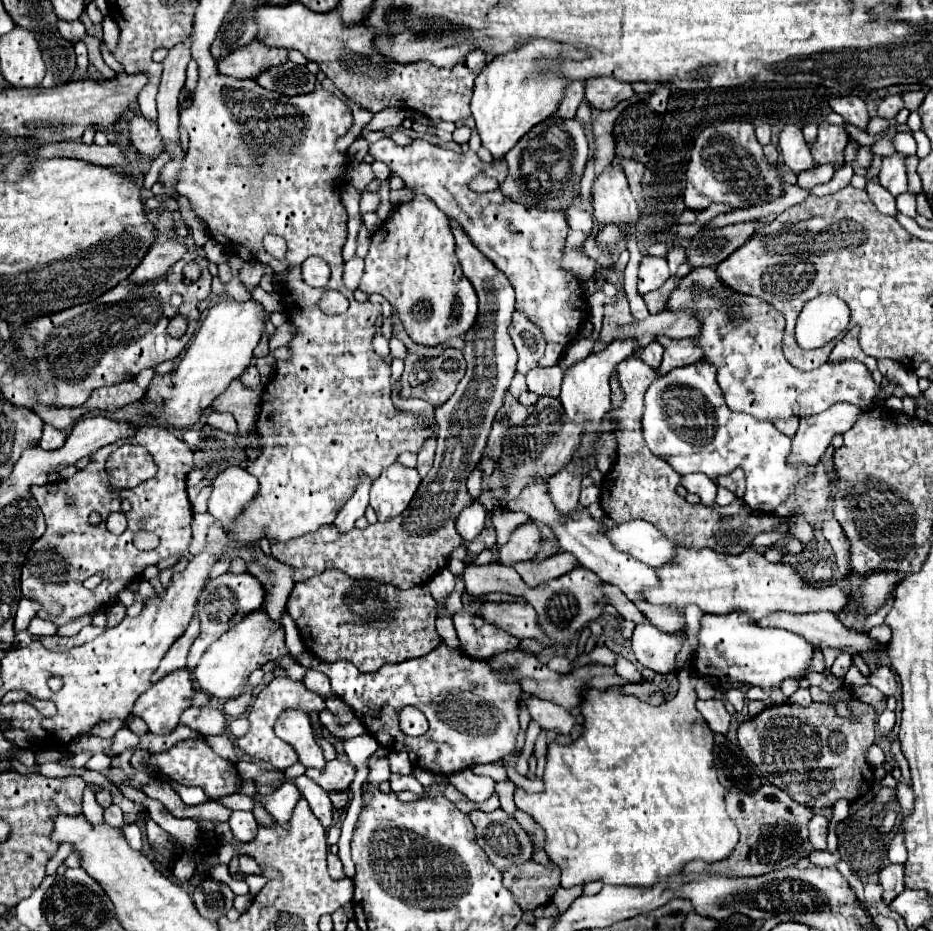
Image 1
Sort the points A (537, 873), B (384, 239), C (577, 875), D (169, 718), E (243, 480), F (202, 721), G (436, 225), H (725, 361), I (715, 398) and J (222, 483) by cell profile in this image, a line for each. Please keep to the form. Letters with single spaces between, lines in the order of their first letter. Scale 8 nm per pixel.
A
B G
C
D
E J
F
H
I

